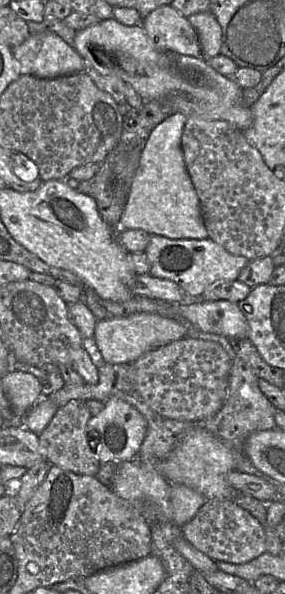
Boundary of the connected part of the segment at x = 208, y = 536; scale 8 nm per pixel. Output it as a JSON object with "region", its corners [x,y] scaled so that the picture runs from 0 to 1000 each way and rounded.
{"region":[[[726,842],[688,867],[639,887],[642,904],[751,944],[867,948],[933,928],[930,887],[818,842]]]}

